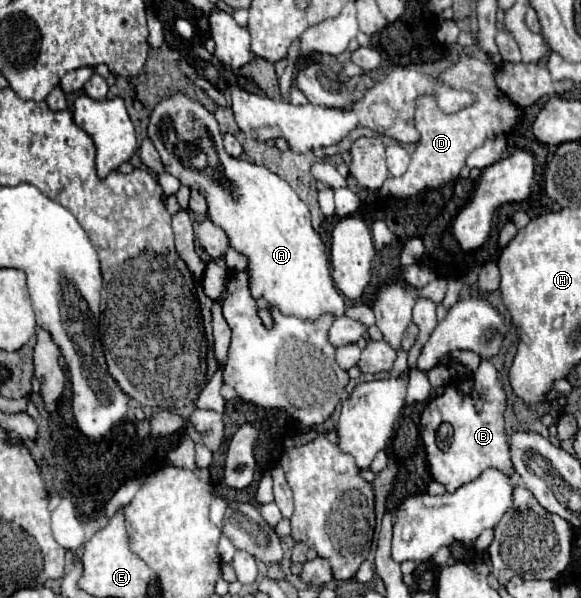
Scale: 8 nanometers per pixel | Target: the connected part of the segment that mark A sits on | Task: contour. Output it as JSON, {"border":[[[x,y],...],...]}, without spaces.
{"border":[[[173,93],[165,97],[161,103],[155,105],[151,113],[147,135],[159,151],[165,171],[177,177],[181,185],[197,189],[207,199],[207,215],[211,217],[211,221],[227,233],[233,249],[247,255],[247,269],[251,273],[249,289],[255,299],[263,297],[269,305],[277,305],[281,313],[289,313],[301,319],[317,319],[323,313],[333,313],[335,317],[341,317],[345,313],[345,299],[339,291],[335,291],[329,269],[329,255],[325,253],[321,237],[311,227],[307,205],[299,199],[295,189],[277,173],[269,171],[263,165],[247,163],[239,157],[231,157],[229,153],[225,153],[223,135],[217,119],[197,99],[185,93]]]}

